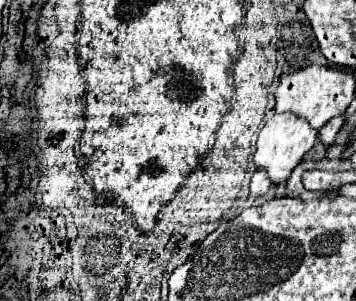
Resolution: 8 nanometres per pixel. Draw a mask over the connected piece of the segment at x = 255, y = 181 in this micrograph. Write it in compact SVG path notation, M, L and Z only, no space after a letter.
M257 171L251 177L251 195L265 195L271 189L271 181L263 171Z

